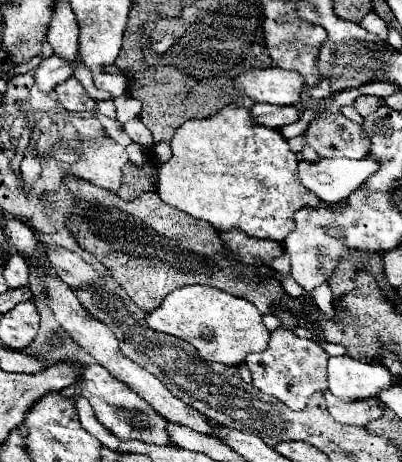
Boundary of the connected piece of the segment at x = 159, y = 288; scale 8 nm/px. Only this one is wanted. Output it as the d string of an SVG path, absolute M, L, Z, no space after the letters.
M74 176L64 180L64 186L74 194L74 212L68 216L68 230L80 248L86 248L86 252L100 260L144 312L156 310L164 296L176 288L202 284L246 298L262 314L280 316L282 312L290 312L296 322L300 320L302 298L292 298L276 278L264 276L258 268L236 260L224 248L218 230L164 204L156 192L144 192L136 200L126 202L118 194L106 192L88 180L74 180Z

